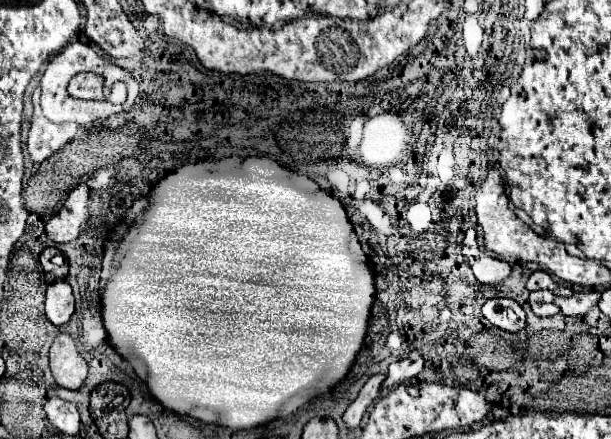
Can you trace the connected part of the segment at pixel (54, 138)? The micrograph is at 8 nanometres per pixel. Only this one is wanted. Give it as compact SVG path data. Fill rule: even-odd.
M34 98L34 116L28 136L28 154L32 162L44 162L58 152L78 132L78 124L52 124L40 110L40 98Z

